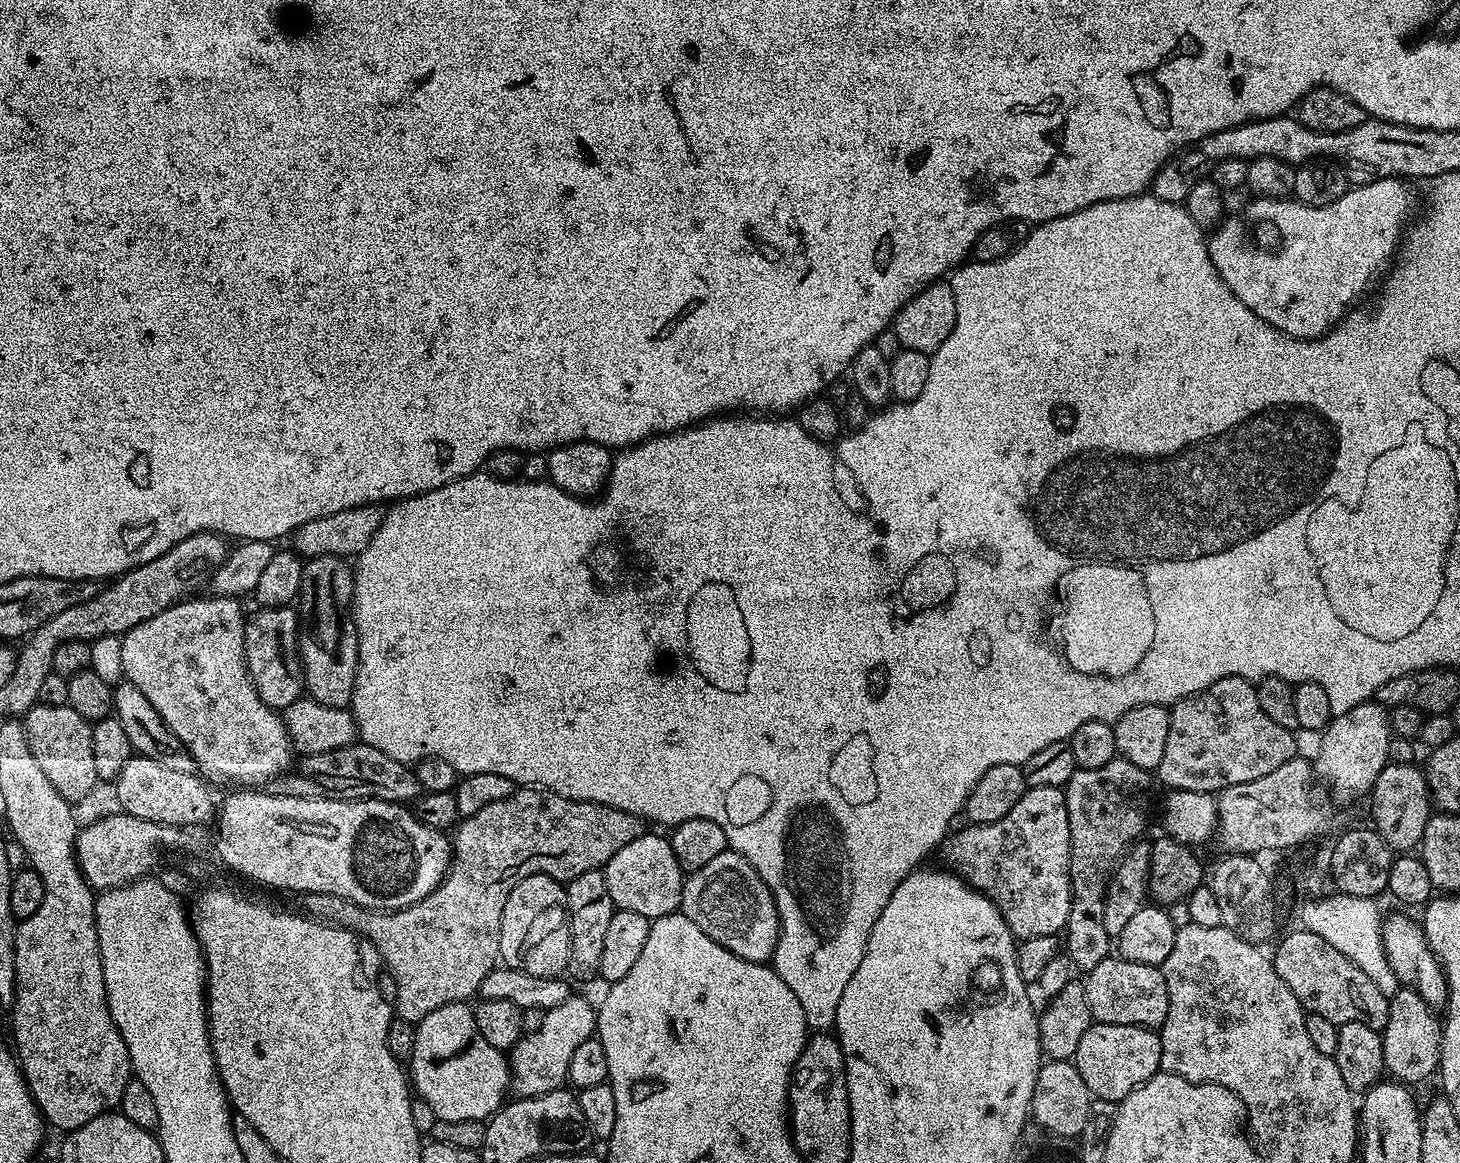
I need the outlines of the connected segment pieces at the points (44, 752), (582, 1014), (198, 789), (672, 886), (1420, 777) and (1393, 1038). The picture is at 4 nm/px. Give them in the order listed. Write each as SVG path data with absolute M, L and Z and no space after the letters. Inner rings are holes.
M37 703L31 710L25 712L22 717L26 742L30 746L30 754L34 754L38 766L45 772L50 786L58 790L63 800L77 802L84 800L98 787L96 771L94 770L94 742L92 741L92 724L82 718L73 708L67 704L62 706L50 706L49 704Z
M576 994L562 1006L551 1008L536 1032L520 1037L510 1050L510 1088L517 1097L541 1096L555 1088L564 1088L570 1070L570 1057L580 1043L593 1039L597 1009Z
M134 754L126 762L126 766L122 766L114 781L116 800L120 803L117 804L119 811L146 822L195 829L195 824L204 824L216 814L212 792L198 777L196 772L169 770L167 766L162 766L162 762L154 762L154 758Z
M645 834L634 838L602 869L606 878L606 890L610 890L612 903L619 910L634 910L648 920L657 920L660 916L669 916L680 908L680 895L684 889L685 873L674 858L672 841L667 835L651 836Z
M1389 762L1378 774L1370 793L1372 820L1376 832L1393 850L1412 850L1419 845L1426 830L1426 822L1433 815L1432 799L1428 797L1428 783L1423 767L1415 763L1393 764Z
M1401 986L1388 1001L1388 1017L1382 1030L1382 1054L1387 1075L1405 1086L1420 1084L1440 1067L1442 1020L1410 987ZM1392 1075L1392 1076L1391 1076Z

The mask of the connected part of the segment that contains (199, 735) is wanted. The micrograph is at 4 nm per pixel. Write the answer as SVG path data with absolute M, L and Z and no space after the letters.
M207 595L201 600L185 598L125 632L122 637L123 679L142 690L146 702L158 710L166 726L184 743L201 769L232 780L275 781L293 767L294 749L283 715L262 702L248 673L244 657L246 611L235 596Z

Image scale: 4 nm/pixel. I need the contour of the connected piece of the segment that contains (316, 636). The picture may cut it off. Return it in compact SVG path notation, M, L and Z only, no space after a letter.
M314 556L302 570L302 586L298 597L300 617L300 666L304 670L304 687L311 699L322 702L322 706L348 708L352 702L352 691L358 666L358 630L352 614L352 585L354 568L343 556Z

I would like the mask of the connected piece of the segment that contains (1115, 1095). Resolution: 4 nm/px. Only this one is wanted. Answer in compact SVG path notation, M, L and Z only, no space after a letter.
M1093 1022L1082 1034L1074 1063L1082 1082L1097 1100L1124 1100L1138 1086L1142 1086L1160 1071L1162 1042L1159 1031L1142 1026L1118 1026Z

